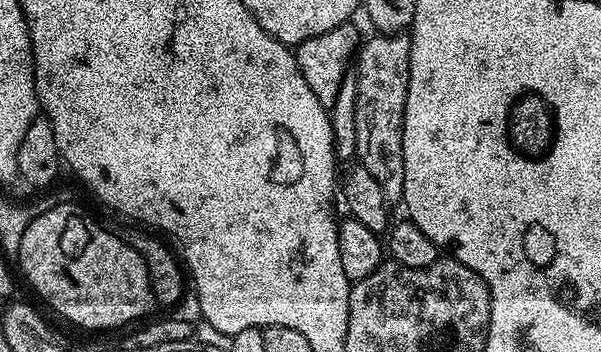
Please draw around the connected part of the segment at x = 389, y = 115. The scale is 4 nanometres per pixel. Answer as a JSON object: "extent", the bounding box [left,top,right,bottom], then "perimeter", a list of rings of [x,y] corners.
{"extent":[354,33,412,201],"perimeter":[[[372,33],[365,38],[358,48],[354,60],[356,80],[356,125],[358,141],[356,142],[356,159],[359,166],[370,169],[374,181],[382,185],[382,193],[390,201],[404,198],[404,158],[402,157],[402,129],[404,128],[404,110],[408,92],[408,70],[410,69],[410,49],[412,40],[404,33]]]}

